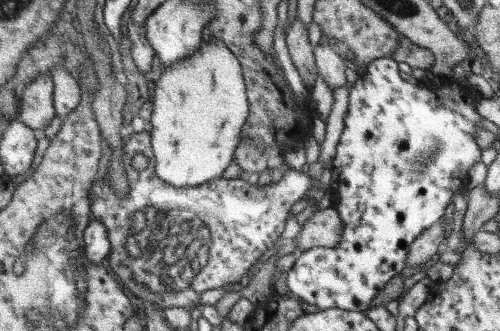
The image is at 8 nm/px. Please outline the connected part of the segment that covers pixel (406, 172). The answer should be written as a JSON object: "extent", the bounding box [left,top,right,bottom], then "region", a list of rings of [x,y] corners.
{"extent":[287,57,482,311],"region":[[[384,57],[374,59],[367,71],[360,73],[360,78],[350,88],[350,105],[348,115],[346,116],[345,130],[342,134],[335,157],[331,160],[331,170],[333,174],[333,184],[330,190],[333,205],[344,221],[343,240],[336,248],[316,248],[305,250],[297,255],[296,261],[290,270],[287,271],[288,292],[295,296],[300,296],[305,302],[315,304],[320,310],[328,310],[330,308],[339,308],[342,310],[368,311],[370,302],[376,298],[376,294],[390,282],[394,276],[400,274],[408,264],[408,253],[412,248],[415,240],[427,231],[434,223],[438,223],[438,218],[442,216],[444,208],[450,204],[450,198],[456,190],[462,190],[462,186],[468,184],[468,170],[472,164],[480,162],[480,150],[474,142],[474,132],[478,130],[482,124],[482,117],[475,110],[478,97],[465,89],[460,84],[450,84],[448,80],[442,78],[442,90],[434,92],[426,86],[418,84],[410,84],[400,76],[400,68],[398,62],[393,57]]]}

